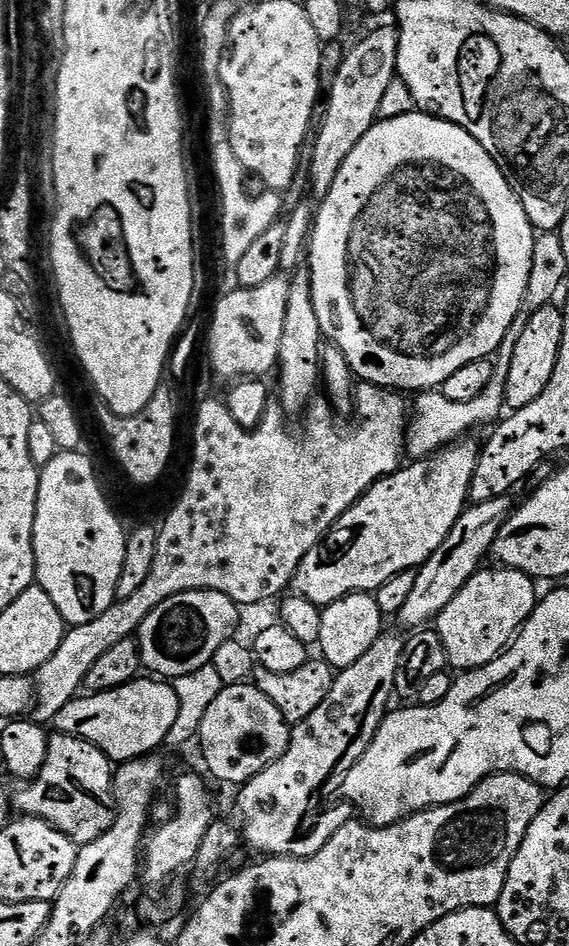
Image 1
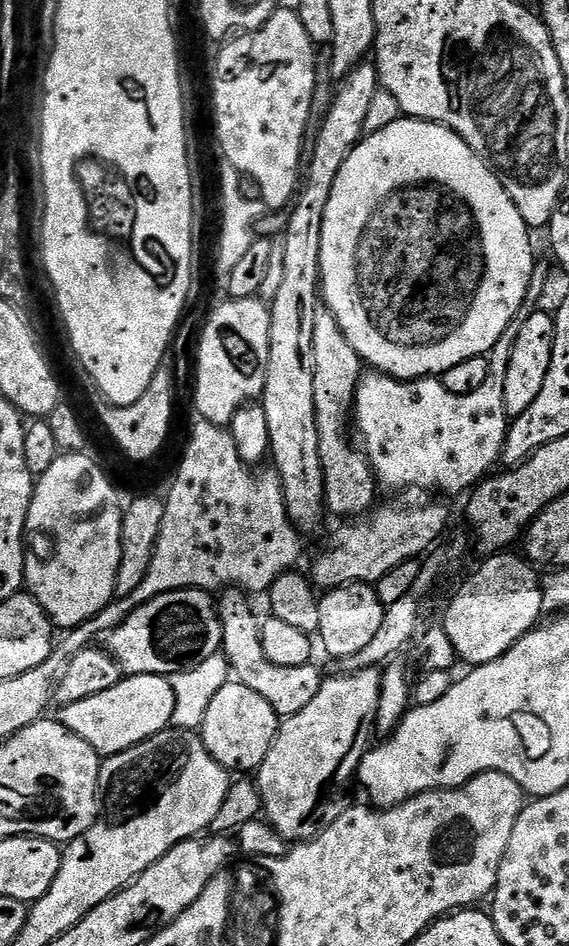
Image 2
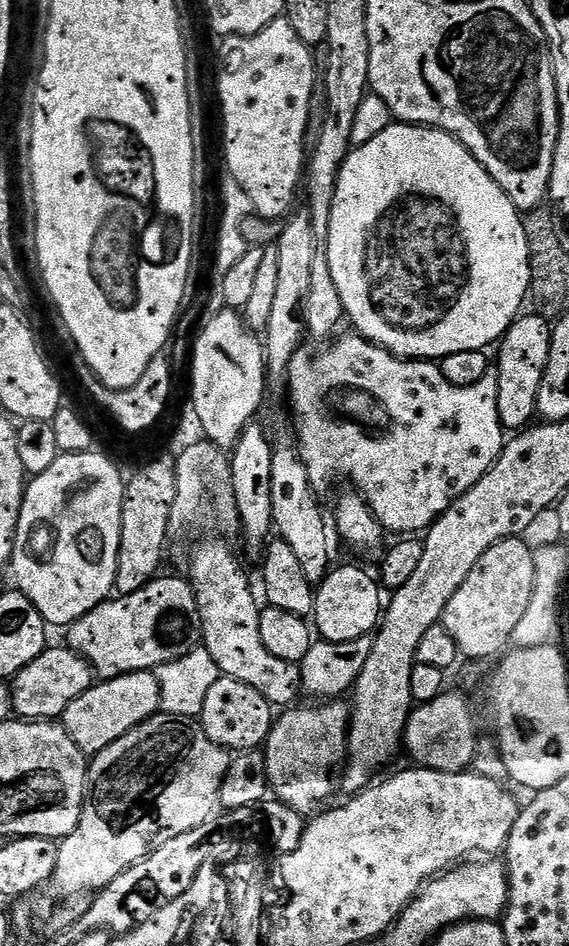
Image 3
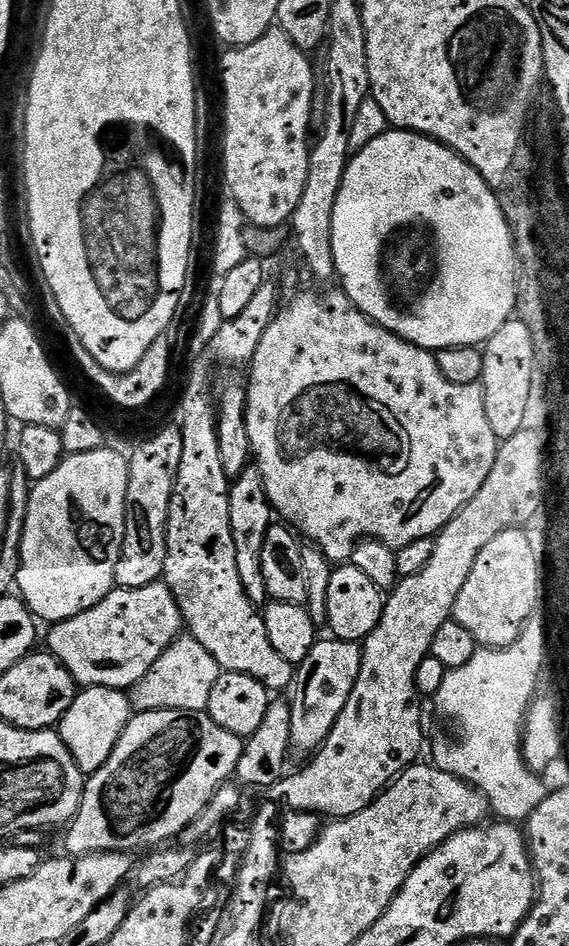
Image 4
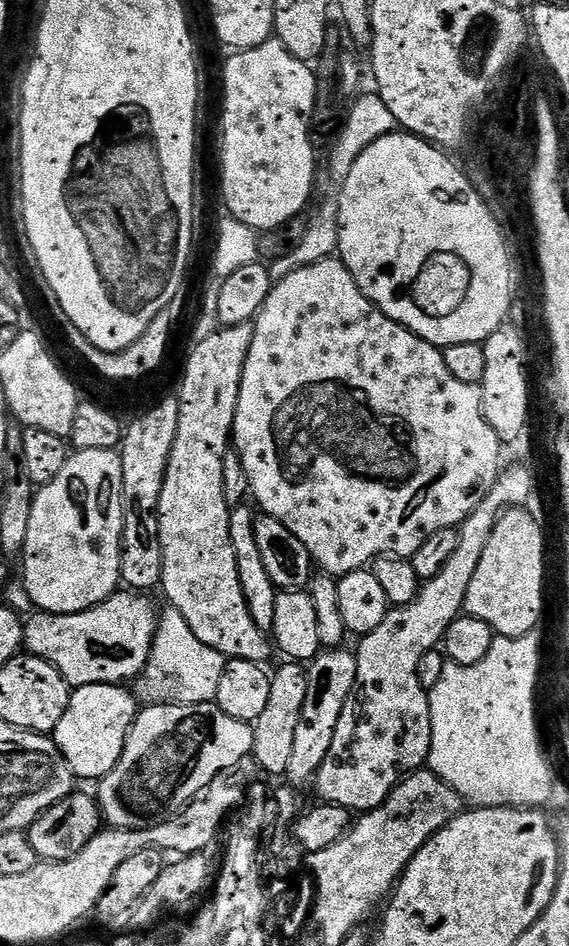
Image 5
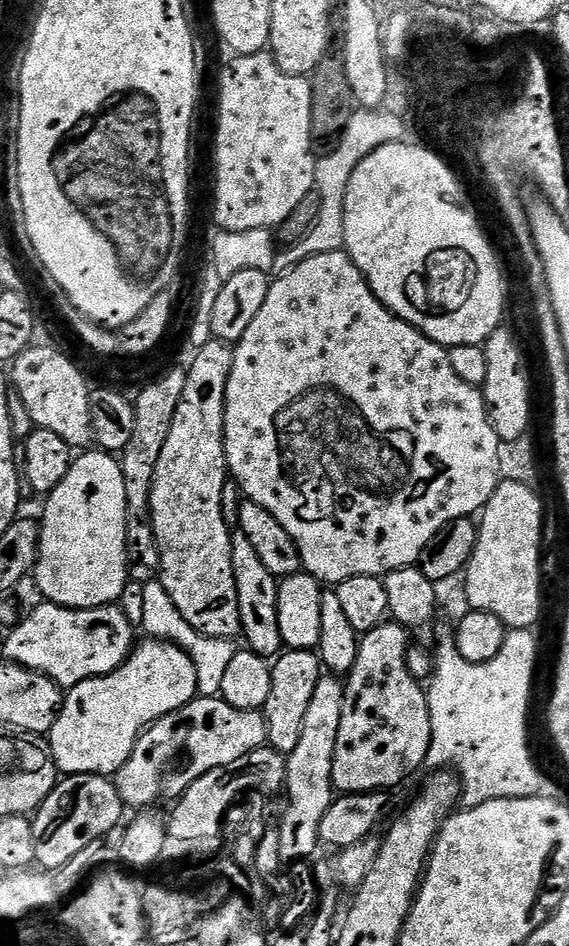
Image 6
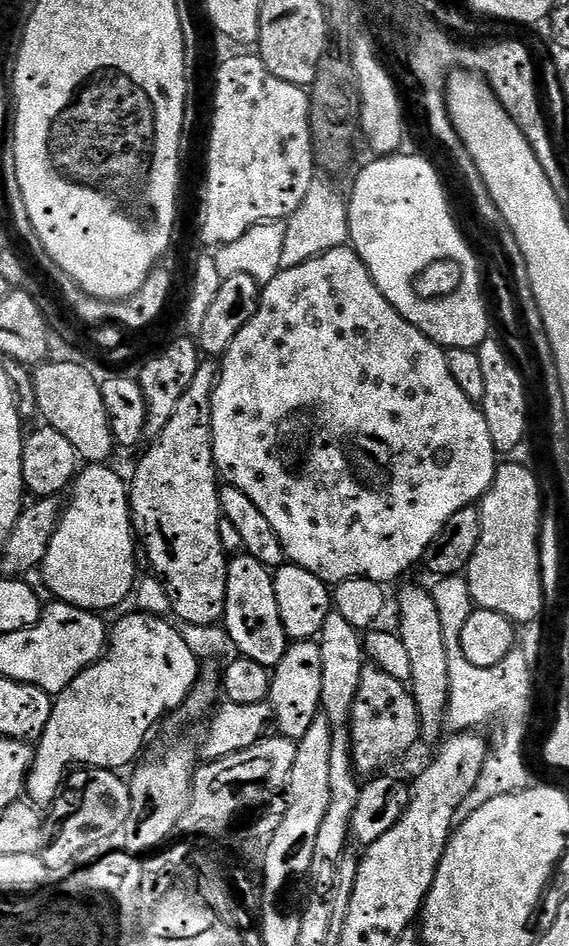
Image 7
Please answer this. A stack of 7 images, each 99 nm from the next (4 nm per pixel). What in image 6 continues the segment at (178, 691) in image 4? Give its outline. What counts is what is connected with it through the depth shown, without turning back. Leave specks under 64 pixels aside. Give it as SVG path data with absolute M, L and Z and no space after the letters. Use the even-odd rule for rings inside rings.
M159 580L152 581L141 587L140 592L140 616L142 626L145 632L153 639L166 640L169 643L178 645L183 649L195 664L198 670L200 696L215 696L220 693L223 675L230 666L230 662L235 658L238 646L233 639L214 639L206 635L200 635L188 622L183 618L181 611L174 604L174 600L167 594L165 586Z

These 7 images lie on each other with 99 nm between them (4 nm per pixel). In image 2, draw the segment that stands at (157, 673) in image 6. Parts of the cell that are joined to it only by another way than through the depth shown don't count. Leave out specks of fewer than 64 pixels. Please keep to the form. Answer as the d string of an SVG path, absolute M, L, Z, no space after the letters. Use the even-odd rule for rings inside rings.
M142 674L141 676L125 675L110 690L102 690L102 694L94 694L90 698L82 698L82 702L65 704L59 709L58 719L78 738L90 742L101 757L122 754L122 750L130 750L138 746L138 742L146 742L154 738L172 723L175 714L175 696L171 689L169 677Z

